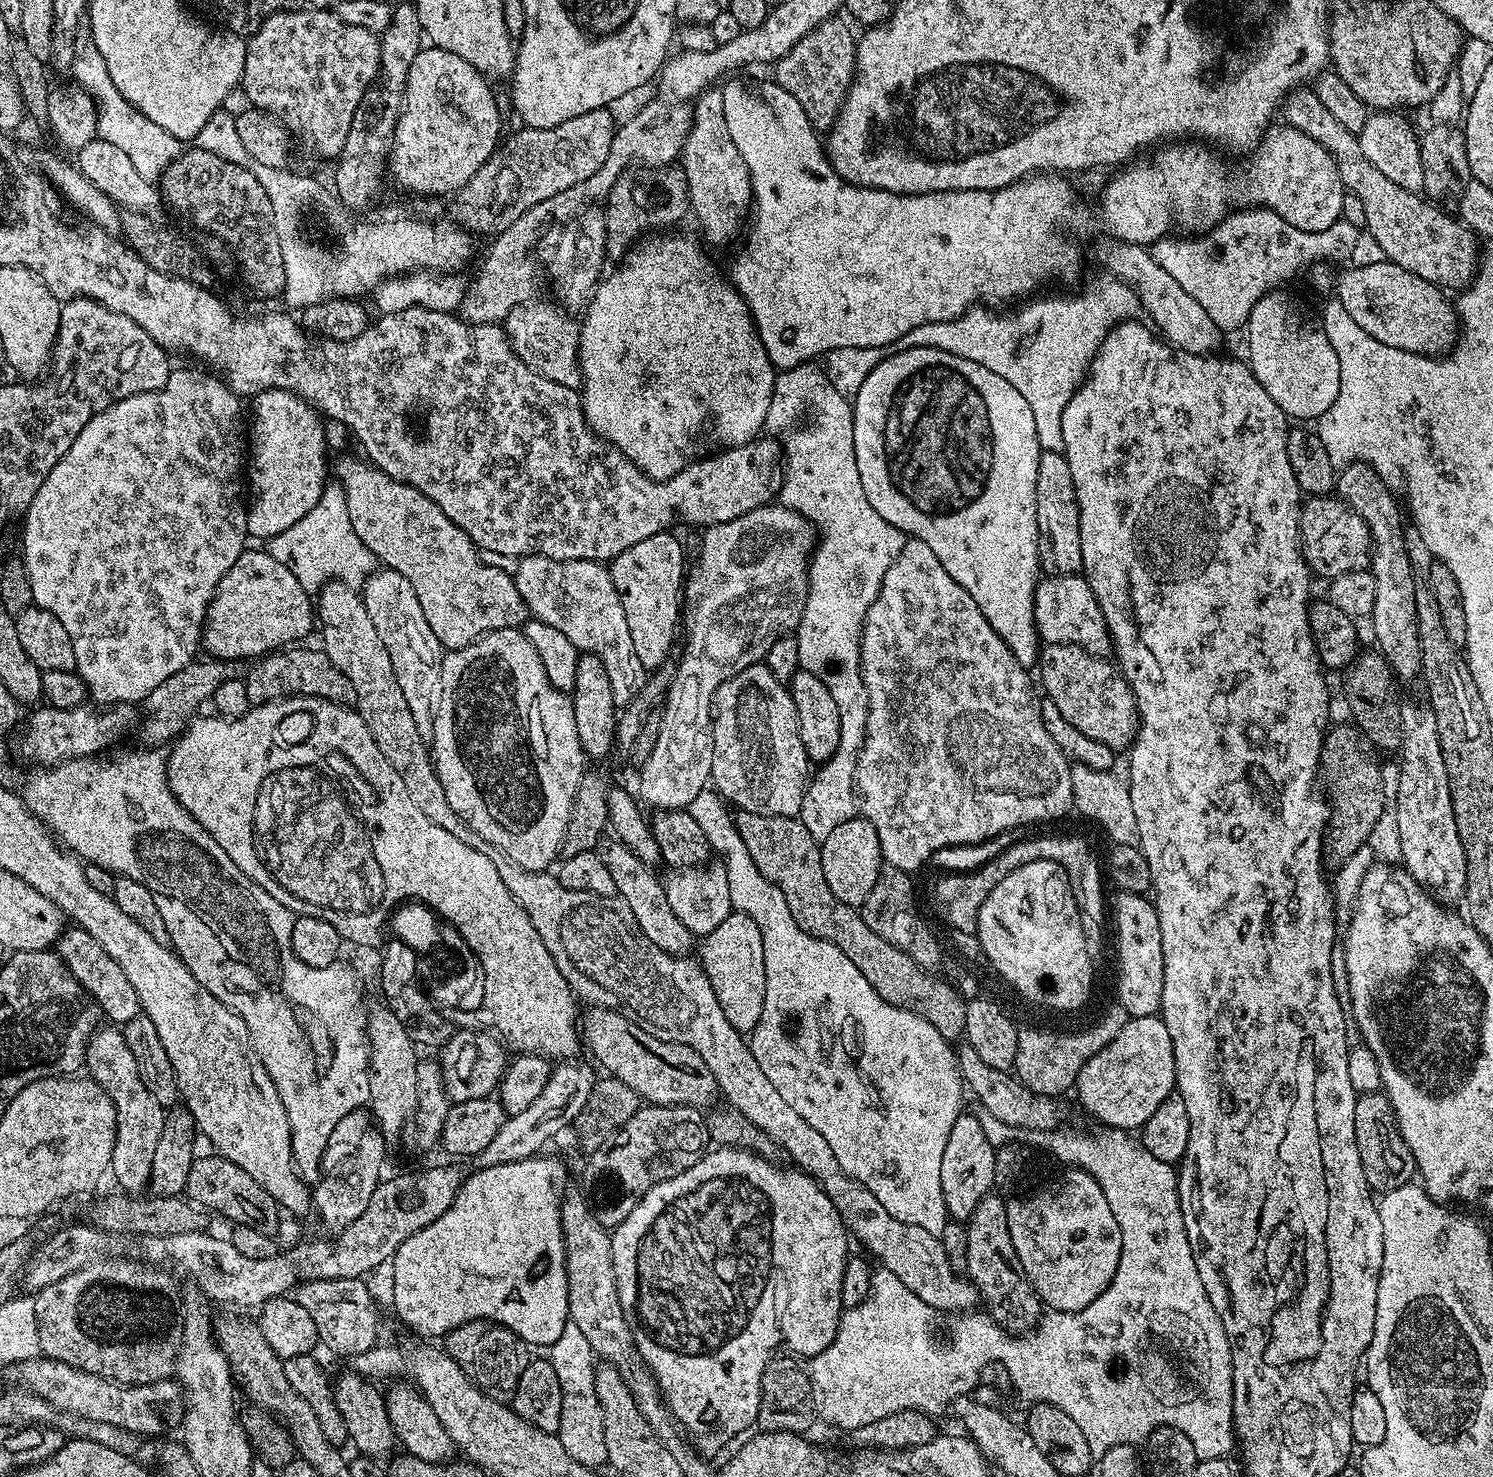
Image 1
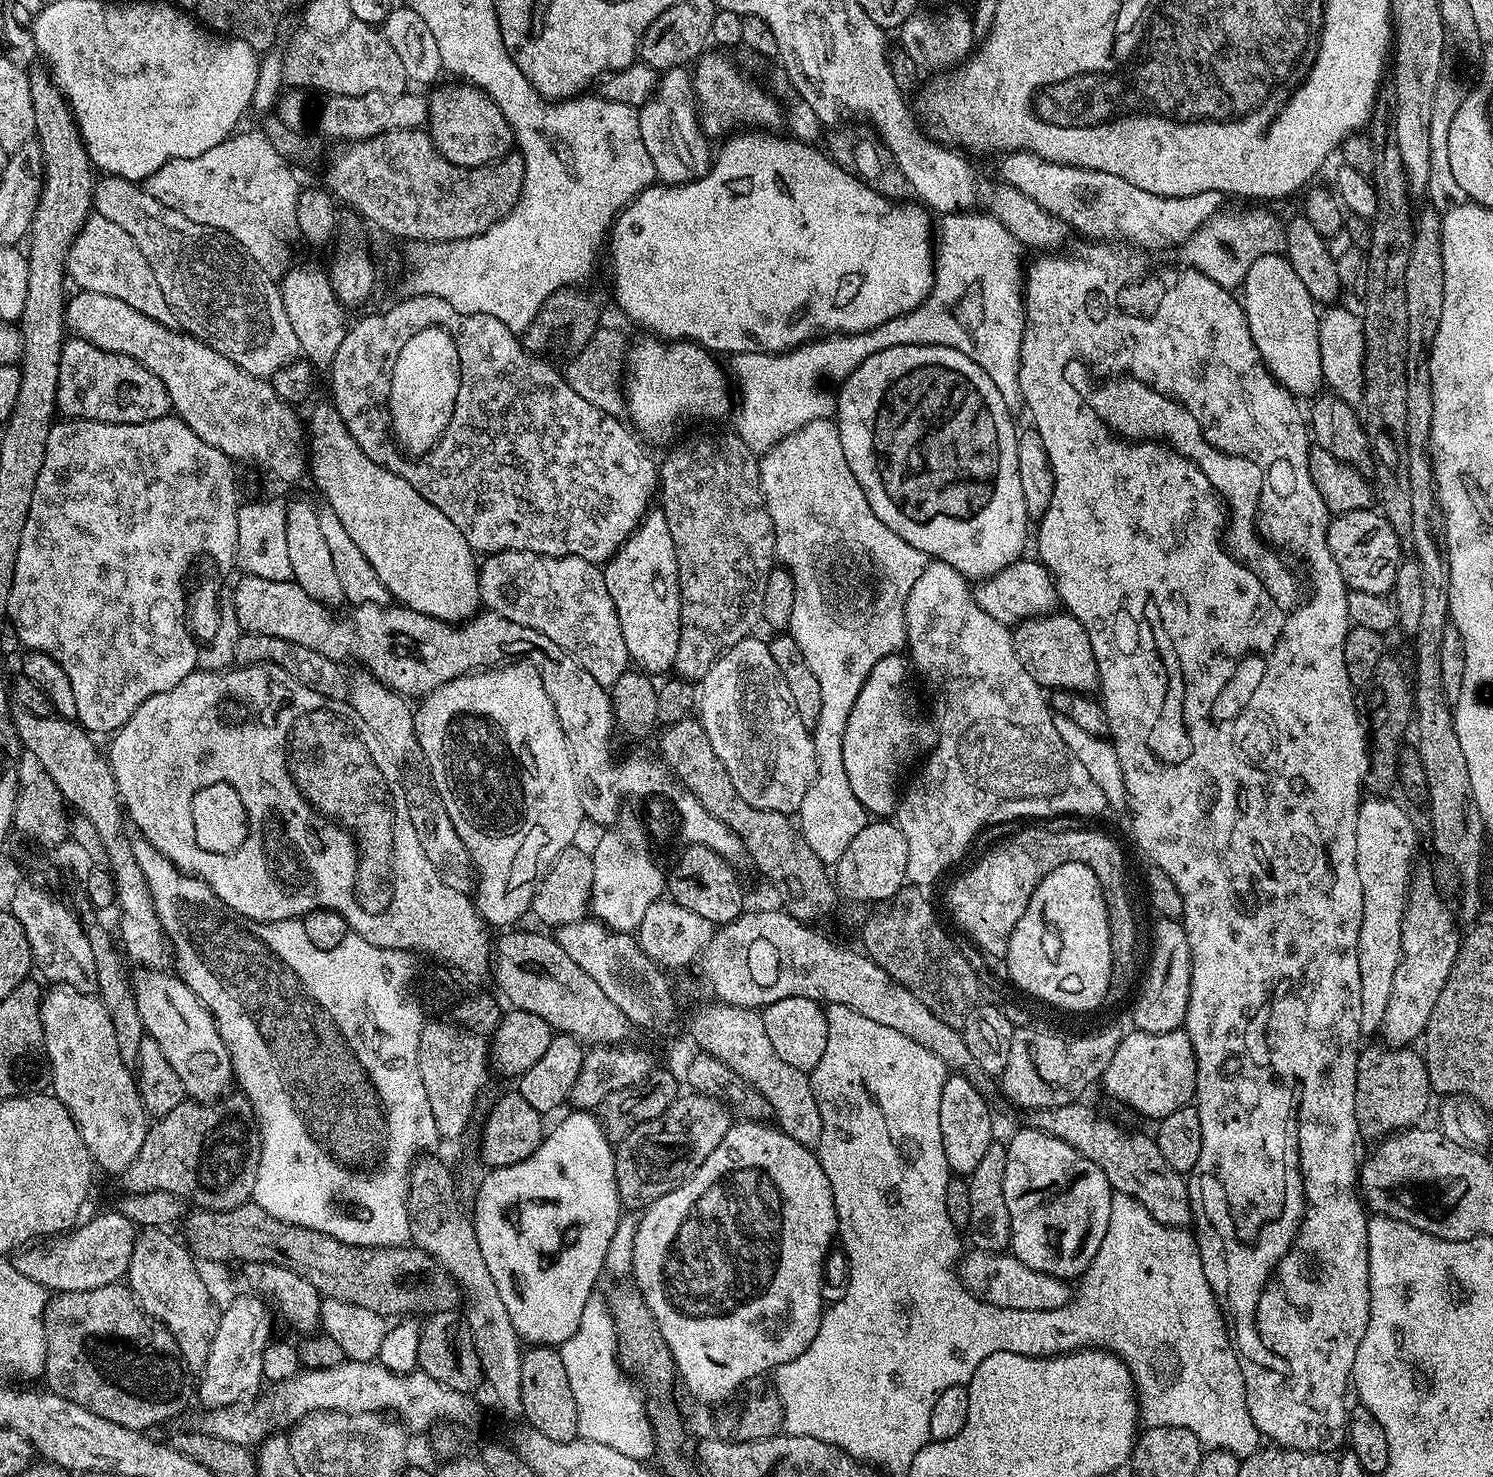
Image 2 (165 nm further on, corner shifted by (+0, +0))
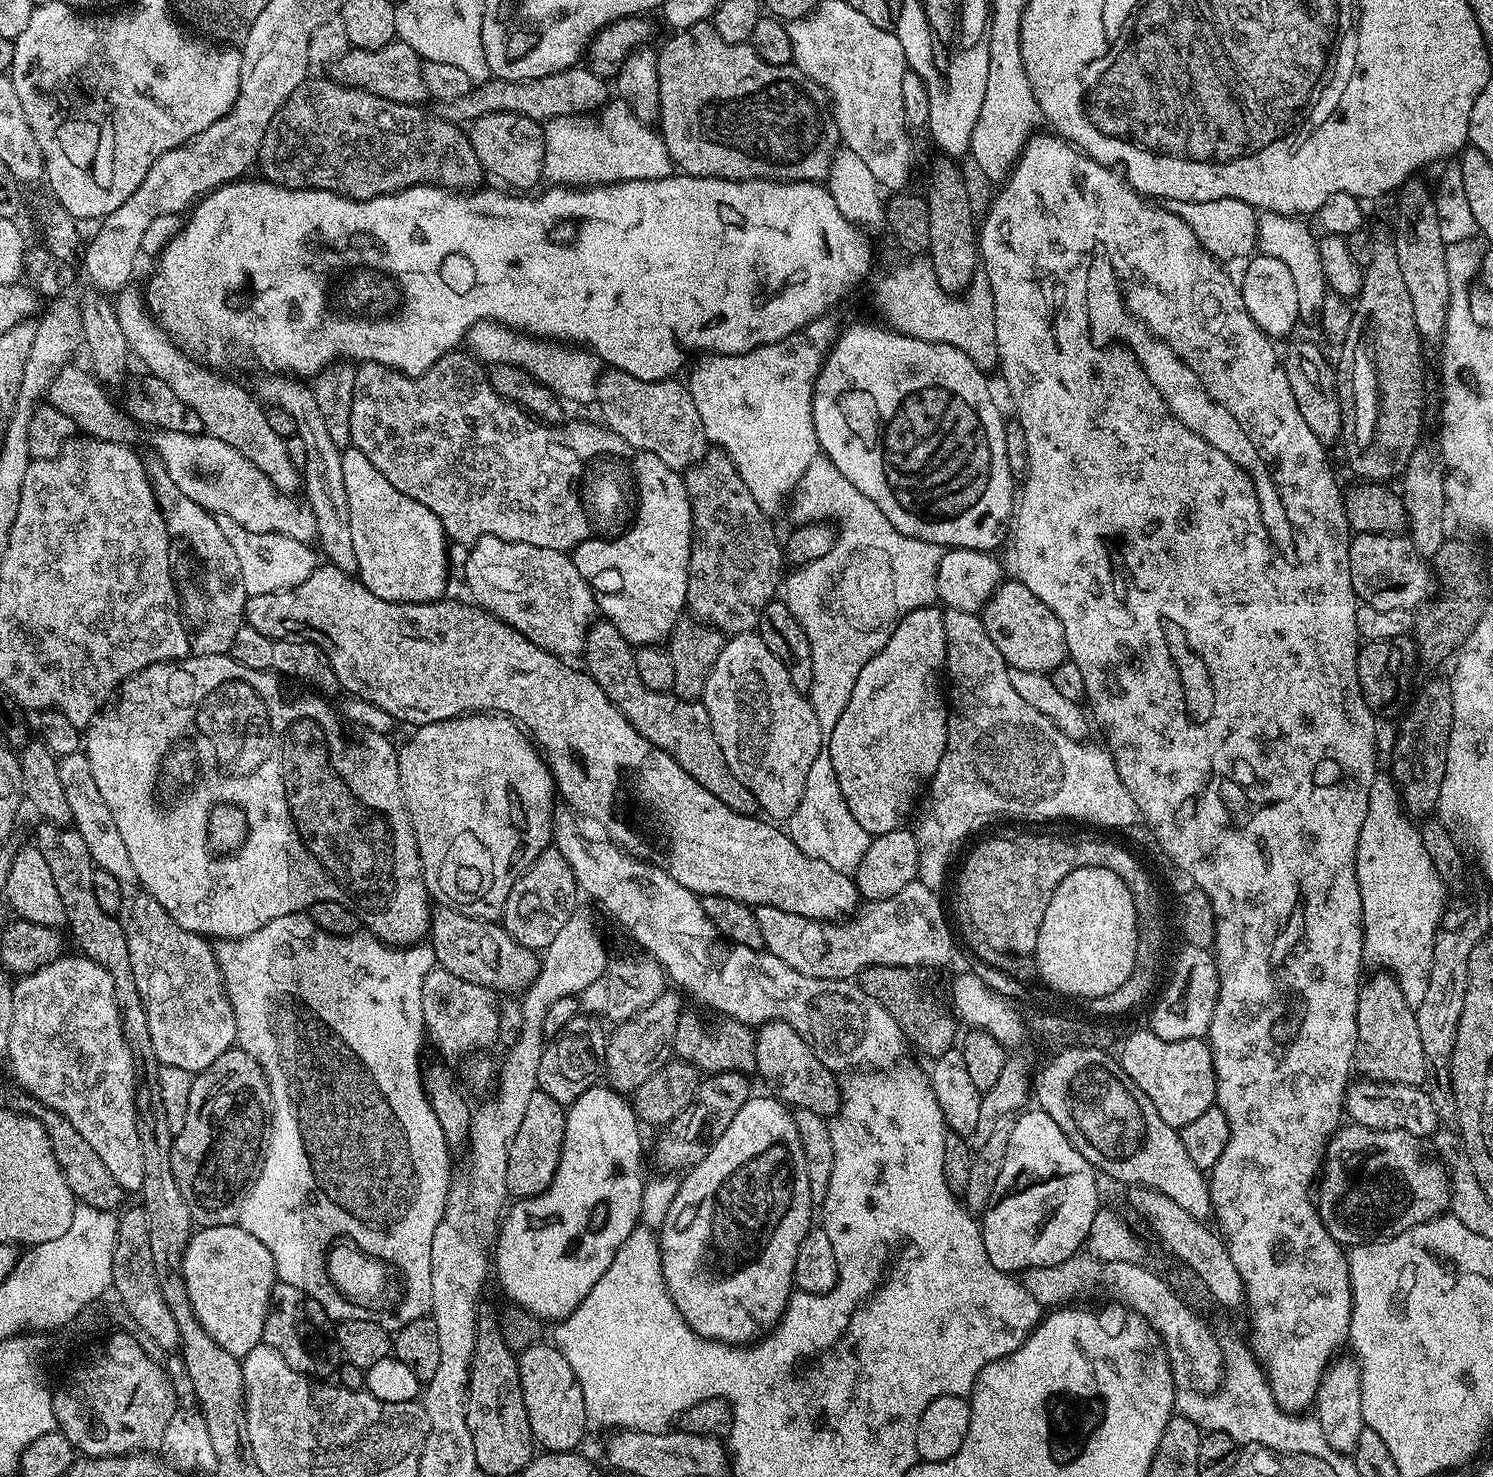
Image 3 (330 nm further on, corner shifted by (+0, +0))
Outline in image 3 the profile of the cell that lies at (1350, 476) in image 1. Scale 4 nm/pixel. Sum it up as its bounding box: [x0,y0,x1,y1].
[1282,340,1342,446]

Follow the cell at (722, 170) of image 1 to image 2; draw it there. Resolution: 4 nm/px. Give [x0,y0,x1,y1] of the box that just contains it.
[638,66,714,184]

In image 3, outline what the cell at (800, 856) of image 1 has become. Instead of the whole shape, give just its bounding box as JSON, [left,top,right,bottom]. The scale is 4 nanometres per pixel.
[582,619,758,816]

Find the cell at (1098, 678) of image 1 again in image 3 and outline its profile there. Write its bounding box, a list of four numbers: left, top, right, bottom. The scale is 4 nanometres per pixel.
[982,579,1069,674]

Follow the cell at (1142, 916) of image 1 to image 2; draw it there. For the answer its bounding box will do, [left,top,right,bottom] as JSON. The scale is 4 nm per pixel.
[1132,919,1190,1034]

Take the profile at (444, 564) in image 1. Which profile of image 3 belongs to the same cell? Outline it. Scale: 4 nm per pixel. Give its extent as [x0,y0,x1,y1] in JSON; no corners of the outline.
[340,447,450,604]

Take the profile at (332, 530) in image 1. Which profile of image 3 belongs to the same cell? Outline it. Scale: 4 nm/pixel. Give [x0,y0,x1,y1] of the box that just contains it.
[219,516,318,597]

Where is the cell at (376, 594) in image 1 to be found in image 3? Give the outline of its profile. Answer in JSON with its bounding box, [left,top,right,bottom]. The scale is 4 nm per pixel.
[254,374,358,574]

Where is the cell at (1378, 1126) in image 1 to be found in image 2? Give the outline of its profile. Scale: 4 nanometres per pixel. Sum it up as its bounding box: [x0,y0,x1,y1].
[1354,1046,1428,1142]

